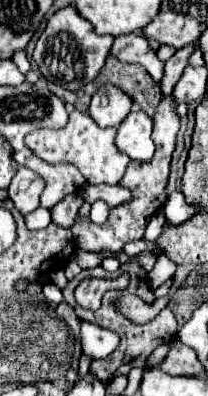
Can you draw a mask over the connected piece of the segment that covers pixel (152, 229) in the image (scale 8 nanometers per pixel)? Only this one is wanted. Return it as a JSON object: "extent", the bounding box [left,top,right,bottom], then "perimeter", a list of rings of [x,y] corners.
{"extent":[144,211,165,243],"perimeter":[[[159,211],[159,215],[155,215],[155,219],[151,219],[151,223],[147,225],[144,238],[151,241],[151,243],[155,243],[163,233],[163,225],[165,225],[163,211]]]}

